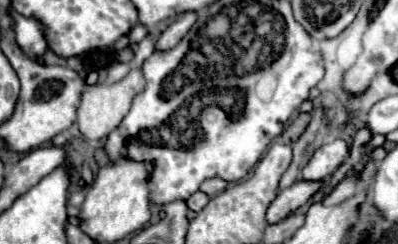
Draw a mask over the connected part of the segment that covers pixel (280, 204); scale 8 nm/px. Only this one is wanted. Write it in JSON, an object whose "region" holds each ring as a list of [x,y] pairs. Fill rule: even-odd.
{"region":[[[295,182],[287,190],[279,192],[277,198],[269,204],[265,220],[267,224],[277,224],[283,218],[287,218],[291,212],[295,212],[299,206],[303,206],[311,196],[321,188],[321,182]]]}

